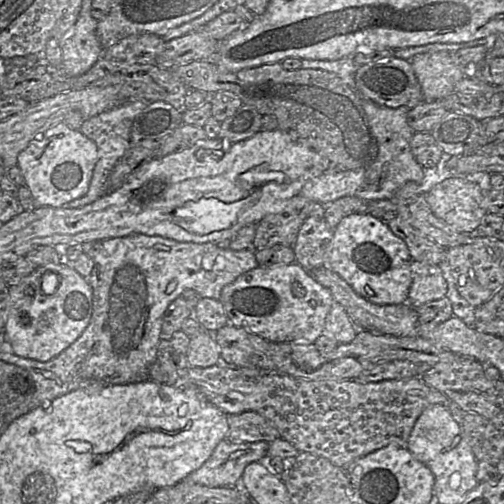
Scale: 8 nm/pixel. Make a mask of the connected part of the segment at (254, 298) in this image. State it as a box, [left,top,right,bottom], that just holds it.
[220,262,332,344]

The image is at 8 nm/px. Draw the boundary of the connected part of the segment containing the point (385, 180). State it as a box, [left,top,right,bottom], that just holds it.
[299,98,423,205]

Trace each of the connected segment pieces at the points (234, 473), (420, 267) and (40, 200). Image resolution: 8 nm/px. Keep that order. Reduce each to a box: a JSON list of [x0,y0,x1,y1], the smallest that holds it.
[[184,438,269,488],[407,261,447,308],[17,122,97,207]]

